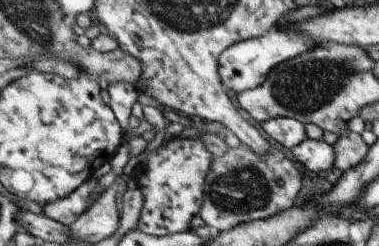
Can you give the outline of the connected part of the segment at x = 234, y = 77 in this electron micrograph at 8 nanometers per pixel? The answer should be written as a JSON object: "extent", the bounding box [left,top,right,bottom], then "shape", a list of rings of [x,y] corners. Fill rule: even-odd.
{"extent":[220,27,316,94],"shape":[[[275,27],[262,37],[247,39],[246,42],[229,47],[220,58],[220,79],[226,89],[236,94],[262,87],[276,66],[312,51],[316,43],[316,40],[308,39],[308,36],[298,35],[294,31],[280,31]]]}

